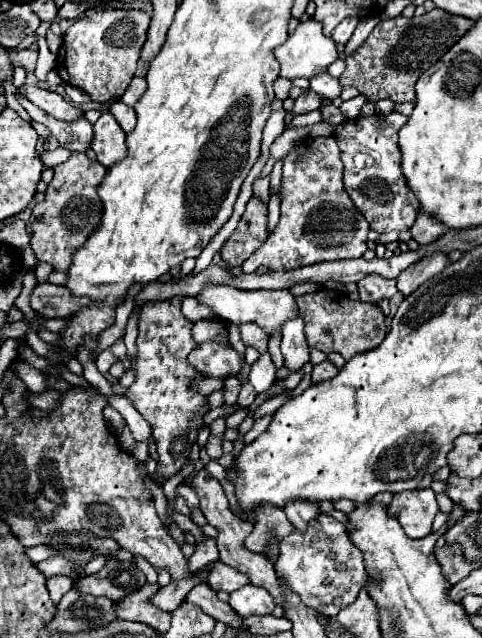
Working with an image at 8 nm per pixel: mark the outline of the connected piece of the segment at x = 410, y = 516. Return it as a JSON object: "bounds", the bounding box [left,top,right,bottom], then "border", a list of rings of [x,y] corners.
{"bounds":[389,489,439,539],"border":[[[415,489],[397,493],[389,505],[389,513],[399,519],[411,539],[421,539],[431,533],[431,523],[439,513],[439,505],[431,489]]]}

